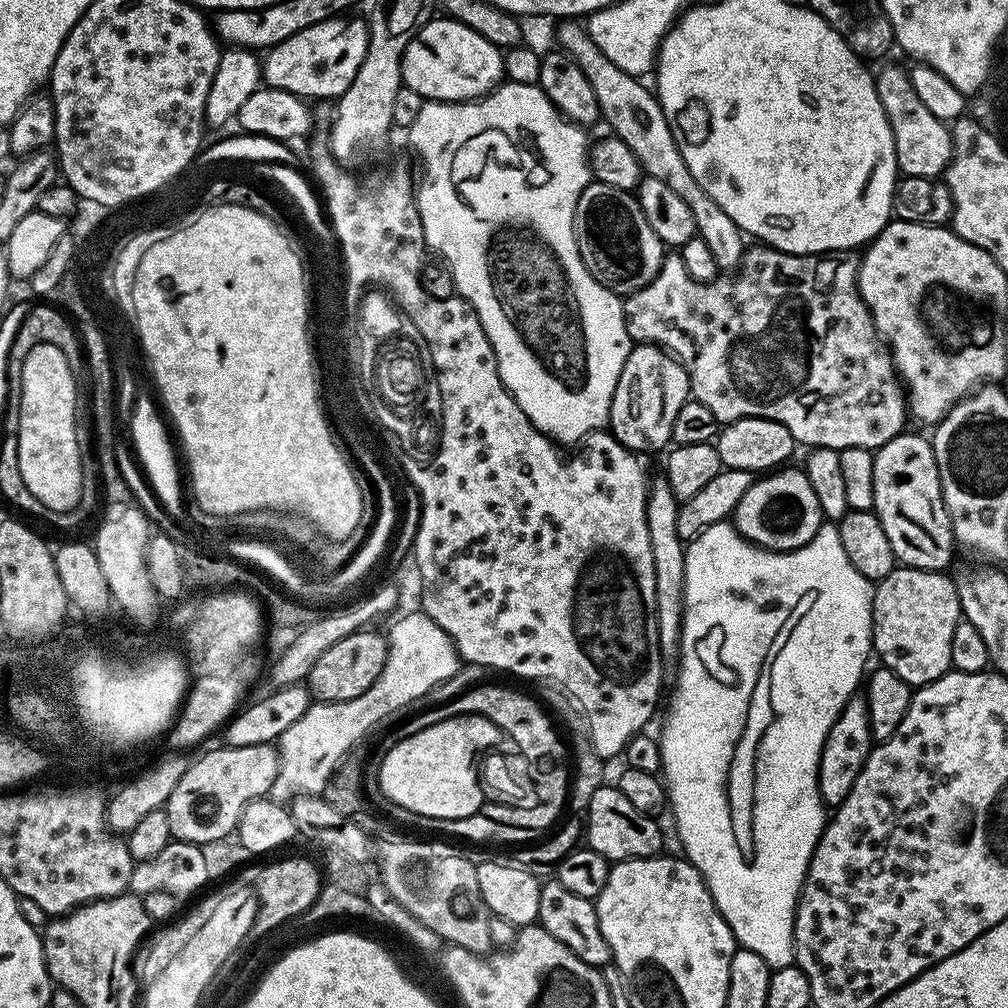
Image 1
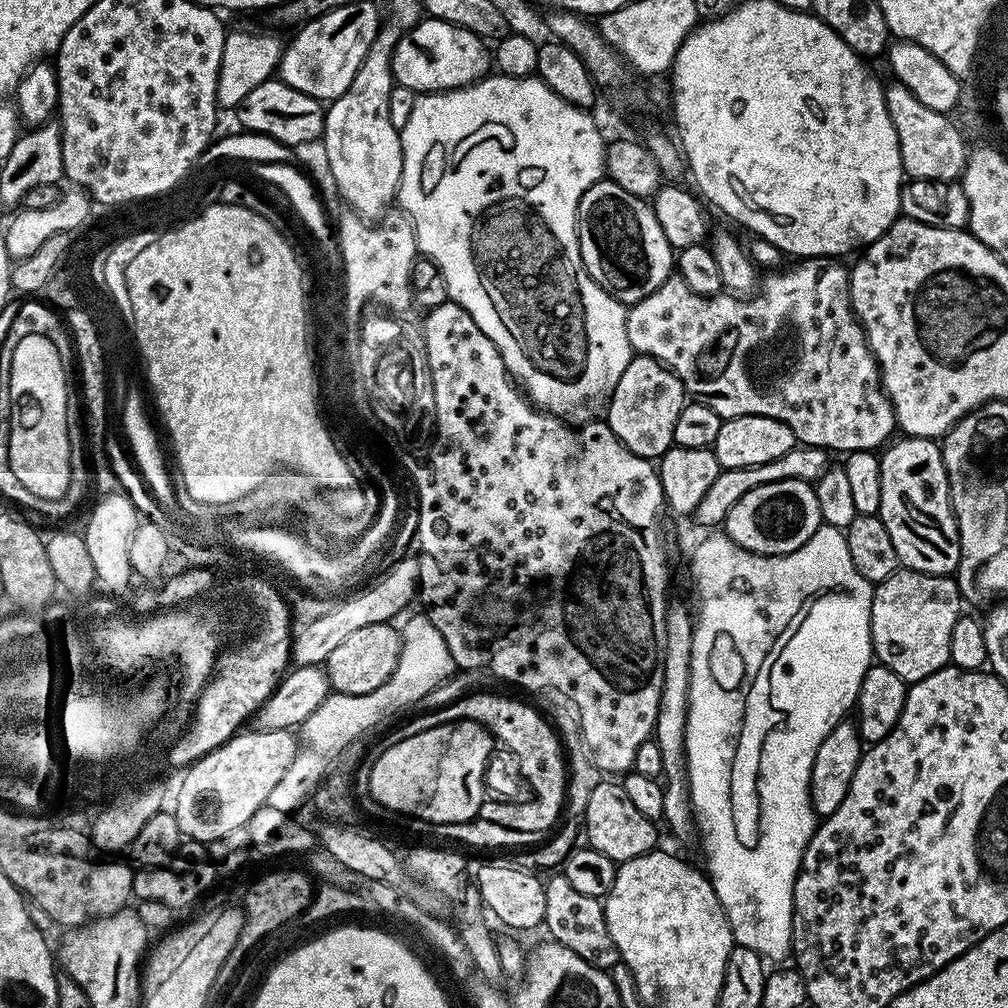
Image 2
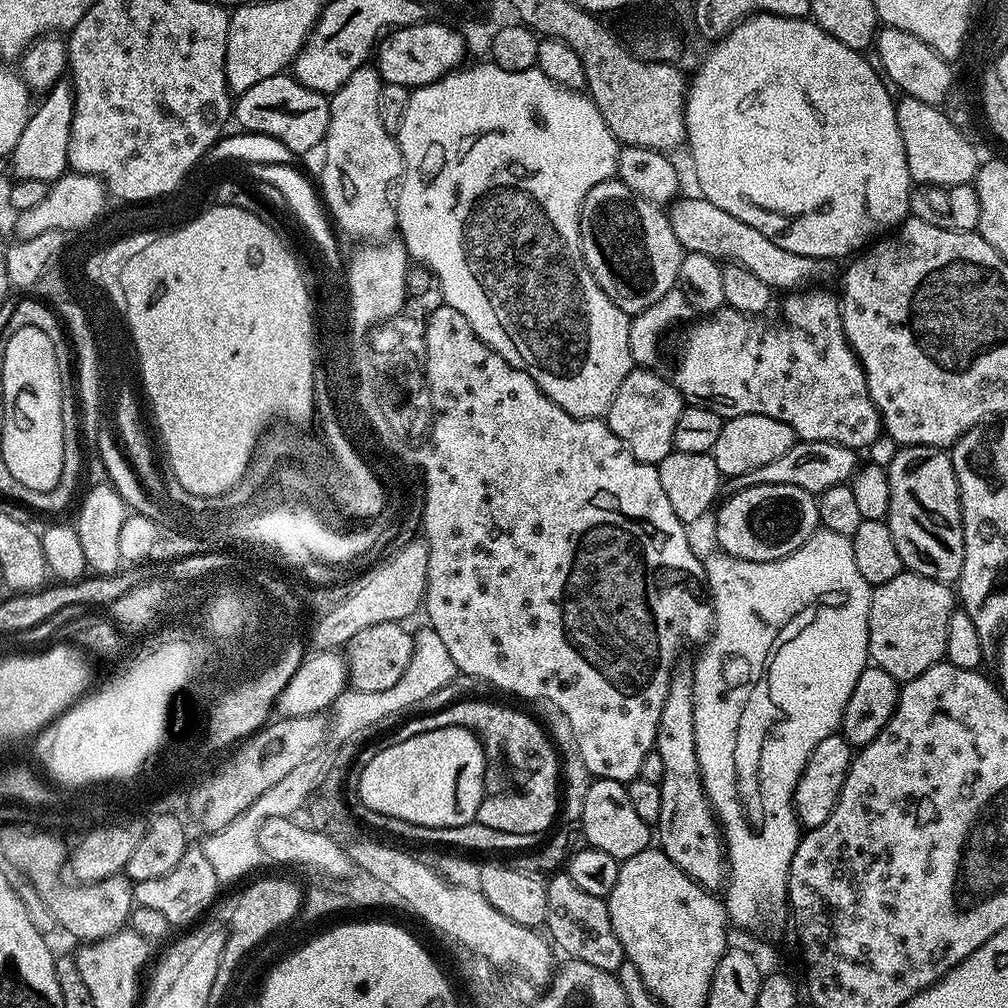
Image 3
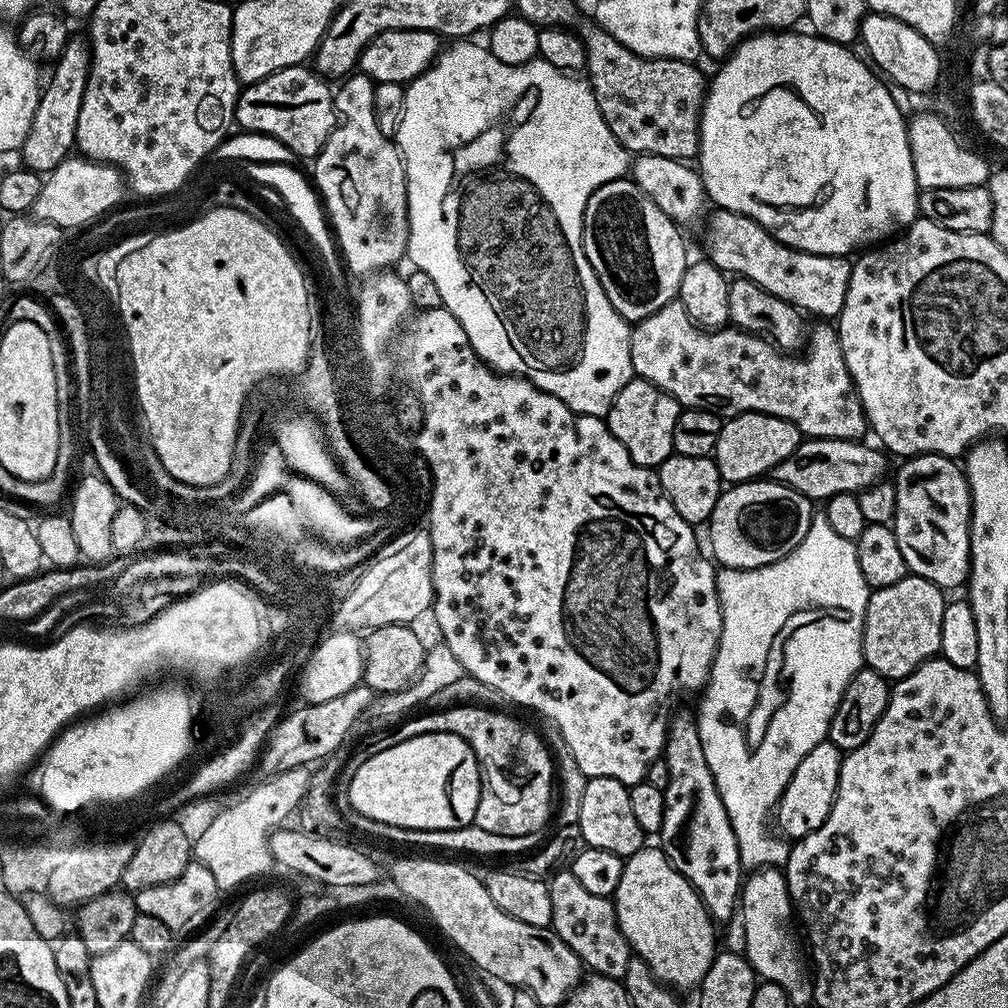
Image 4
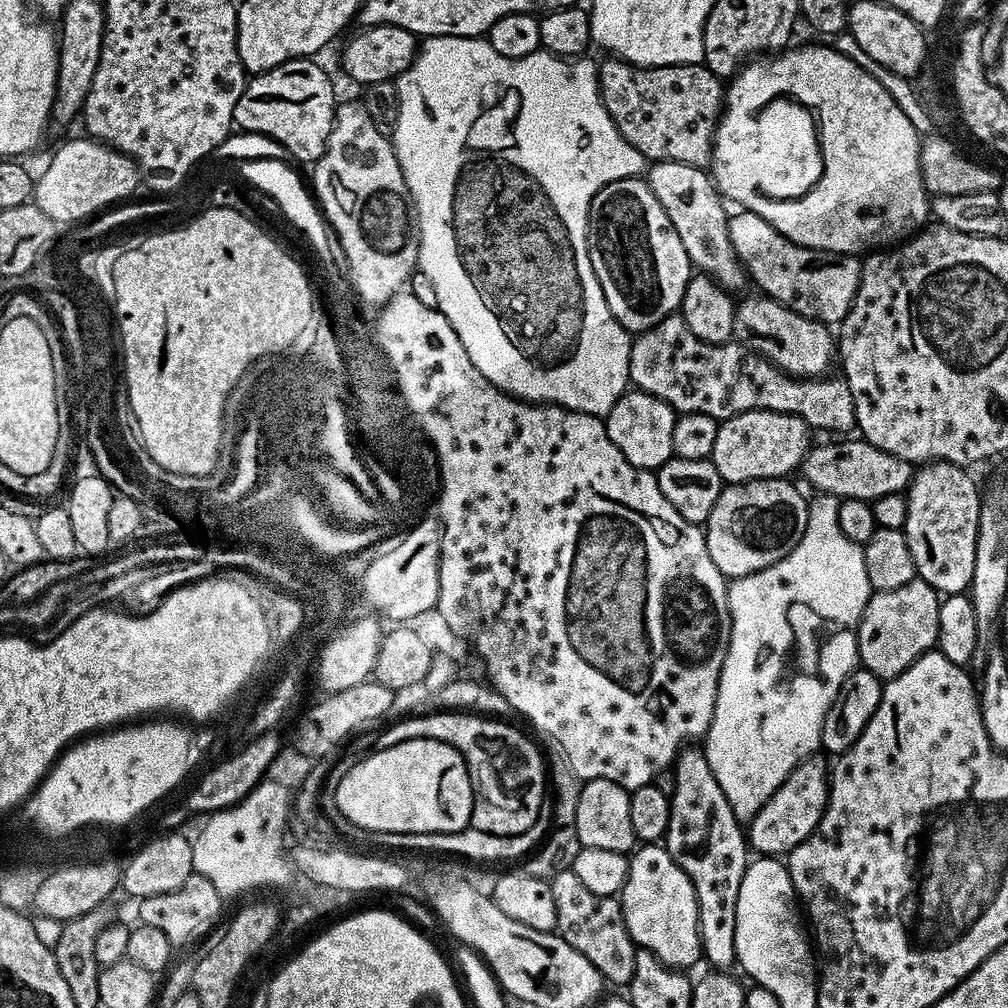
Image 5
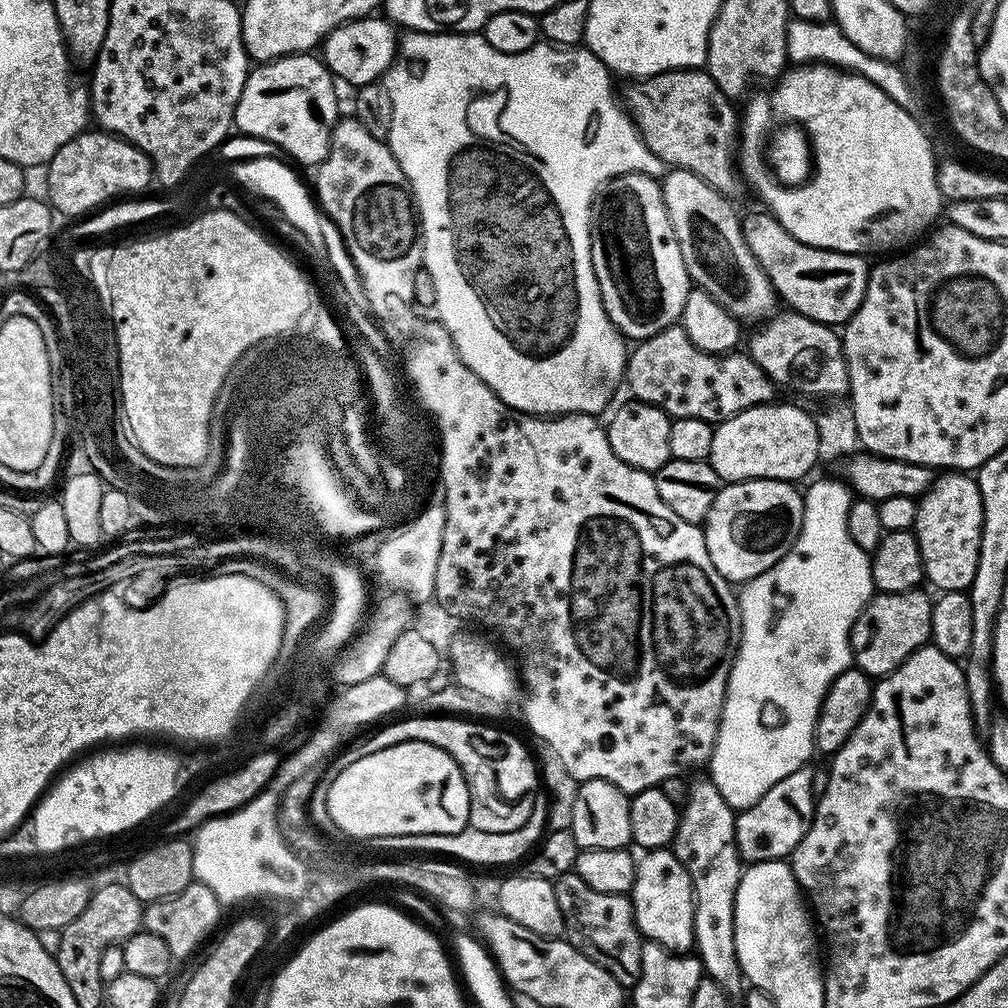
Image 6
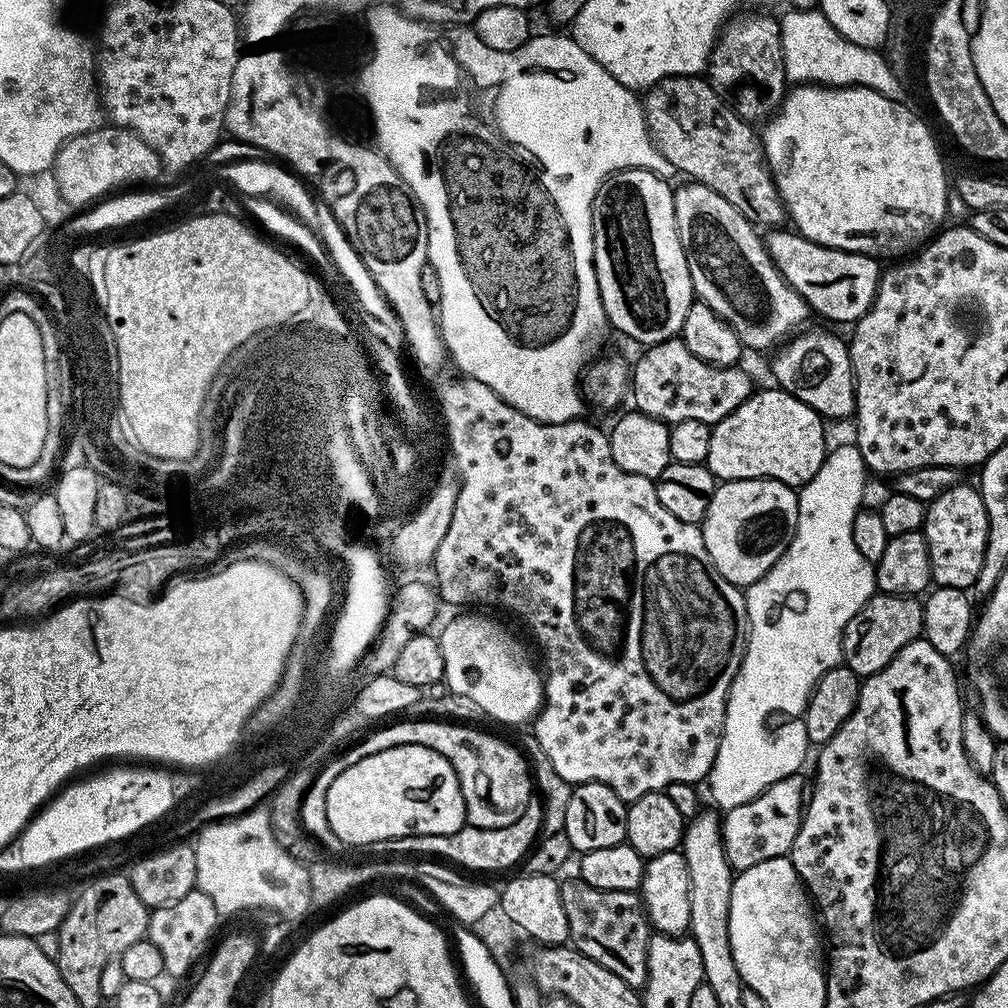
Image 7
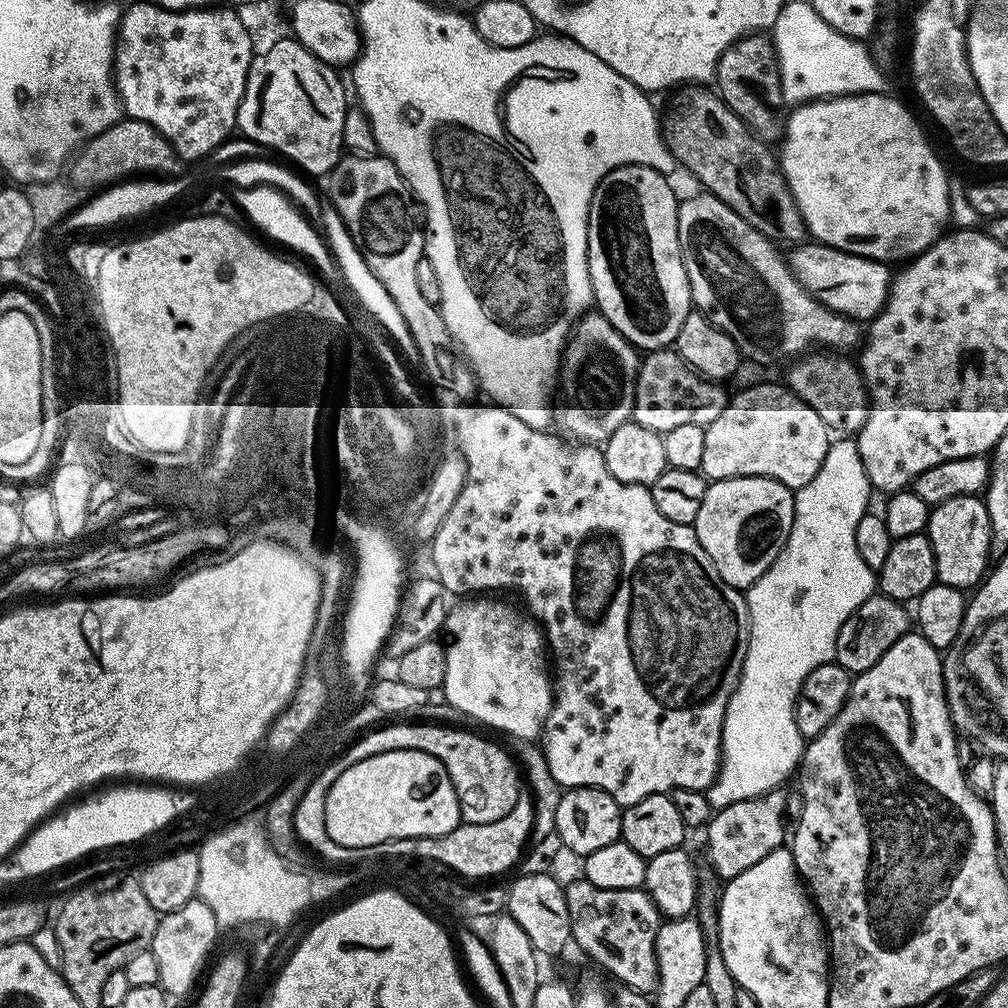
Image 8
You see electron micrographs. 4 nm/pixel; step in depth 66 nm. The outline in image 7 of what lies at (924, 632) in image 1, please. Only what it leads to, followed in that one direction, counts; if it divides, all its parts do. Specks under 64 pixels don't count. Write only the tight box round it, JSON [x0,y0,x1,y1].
[843,595,924,677]

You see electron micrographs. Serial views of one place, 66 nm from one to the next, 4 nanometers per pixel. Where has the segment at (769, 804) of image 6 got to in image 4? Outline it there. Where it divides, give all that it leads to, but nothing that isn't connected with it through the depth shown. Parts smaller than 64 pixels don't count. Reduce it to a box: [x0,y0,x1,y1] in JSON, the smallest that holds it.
[774,739,845,841]

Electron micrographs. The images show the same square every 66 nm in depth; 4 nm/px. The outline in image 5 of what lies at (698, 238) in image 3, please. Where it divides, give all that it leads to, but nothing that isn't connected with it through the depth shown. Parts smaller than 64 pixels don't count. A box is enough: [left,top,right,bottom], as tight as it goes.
[728,210,861,325]

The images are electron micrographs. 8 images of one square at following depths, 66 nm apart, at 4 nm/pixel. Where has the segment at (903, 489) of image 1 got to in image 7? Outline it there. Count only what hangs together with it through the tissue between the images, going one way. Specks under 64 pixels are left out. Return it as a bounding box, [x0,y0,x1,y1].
[922,482,988,589]

